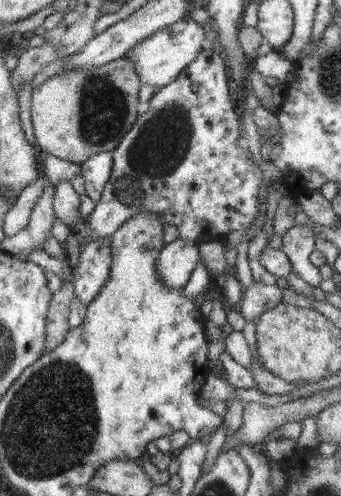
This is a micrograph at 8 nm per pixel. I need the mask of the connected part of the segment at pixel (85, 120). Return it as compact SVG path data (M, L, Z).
M124 58L99 68L60 71L48 78L31 95L30 115L38 149L79 166L95 155L111 153L136 121L140 87L132 62Z

